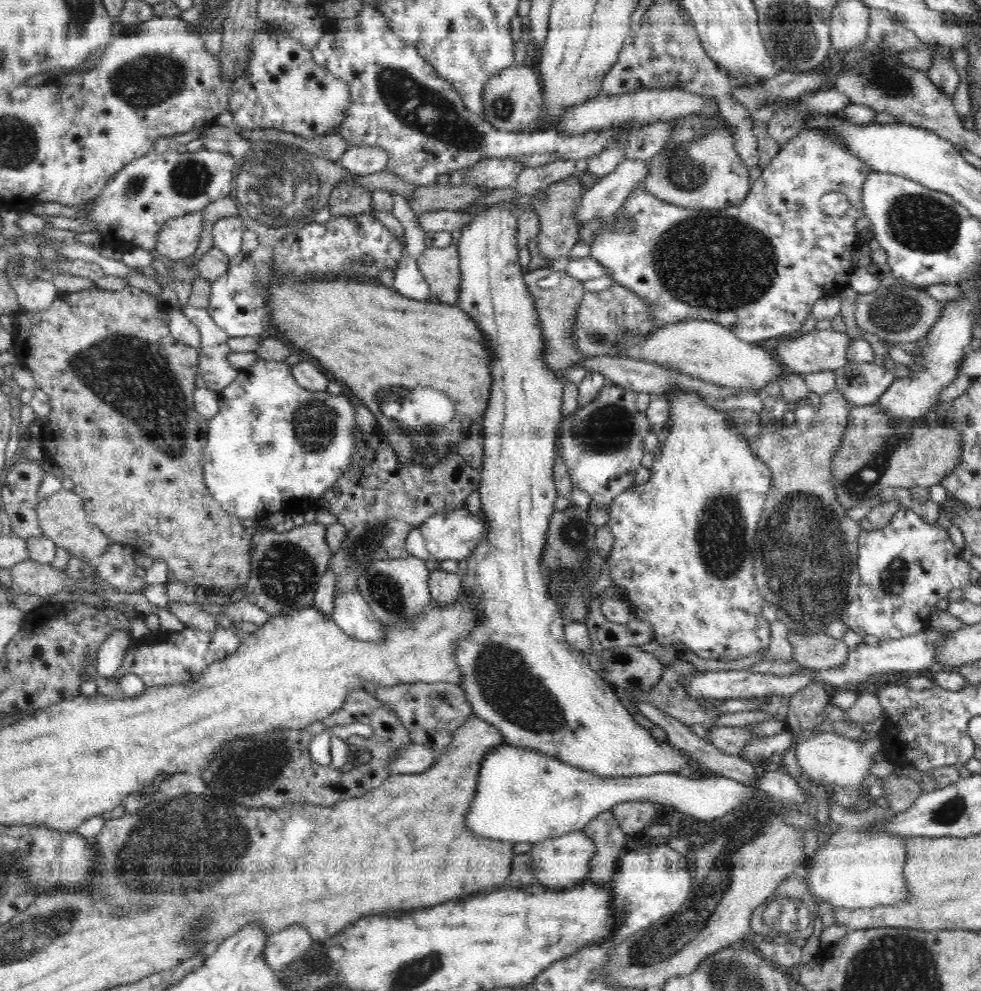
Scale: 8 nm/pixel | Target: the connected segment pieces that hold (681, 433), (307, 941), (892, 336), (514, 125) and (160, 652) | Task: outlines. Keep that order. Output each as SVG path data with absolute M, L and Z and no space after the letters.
M677 388L666 396L670 399L670 402L668 402L670 403L670 434L663 444L660 457L654 459L649 481L634 485L622 494L618 494L614 498L614 502L610 504L610 521L607 526L614 537L612 554L610 554L606 565L612 580L610 591L623 590L621 600L626 600L631 605L635 619L650 623L650 626L654 629L653 640L656 640L656 642L660 642L664 646L672 646L674 649L678 644L683 644L702 660L716 660L717 658L722 661L738 660L754 654L768 646L770 642L771 624L762 617L762 606L764 606L765 599L755 583L753 542L764 513L767 494L771 490L771 470L754 453L754 450L750 447L749 439L744 434L740 435L740 433L732 431L732 423L726 416L728 410L718 412L713 406L709 406L704 396L699 396L699 394L693 392L682 392Z
M294 924L267 936L263 948L264 961L272 971L284 974L285 968L292 962L302 959L314 942L316 941L305 928Z
M894 283L885 290L879 287L876 291L858 294L854 317L859 331L864 330L888 342L907 343L924 337L942 309L943 303L925 291Z
M513 66L490 78L484 88L484 118L495 128L508 132L532 131L544 108L544 90L537 72L528 66Z
M221 625L214 631L195 630L190 627L185 628L182 632L163 633L155 635L152 641L148 637L139 638L138 645L130 645L127 648L120 668L111 678L136 674L148 687L191 681L209 664L219 661L229 654L234 654L239 649L239 644L240 638L234 634L233 629Z

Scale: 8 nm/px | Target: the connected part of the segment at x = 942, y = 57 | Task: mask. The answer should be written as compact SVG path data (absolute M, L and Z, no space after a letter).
M940 44L930 45L930 48L934 49L934 53L931 56L932 68L928 70L927 76L938 89L951 98L960 84L960 76L952 59L955 50Z

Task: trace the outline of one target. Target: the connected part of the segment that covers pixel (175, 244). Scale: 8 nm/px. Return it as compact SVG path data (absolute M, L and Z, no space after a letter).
M202 211L166 220L156 236L155 248L158 254L173 261L190 258L200 244L202 226L204 226Z

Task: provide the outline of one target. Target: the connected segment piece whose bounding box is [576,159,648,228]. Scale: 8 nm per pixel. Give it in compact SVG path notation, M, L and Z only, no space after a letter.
M624 159L610 174L586 190L578 202L578 228L594 217L609 217L620 211L634 188L643 185L648 174L646 162L644 159Z

